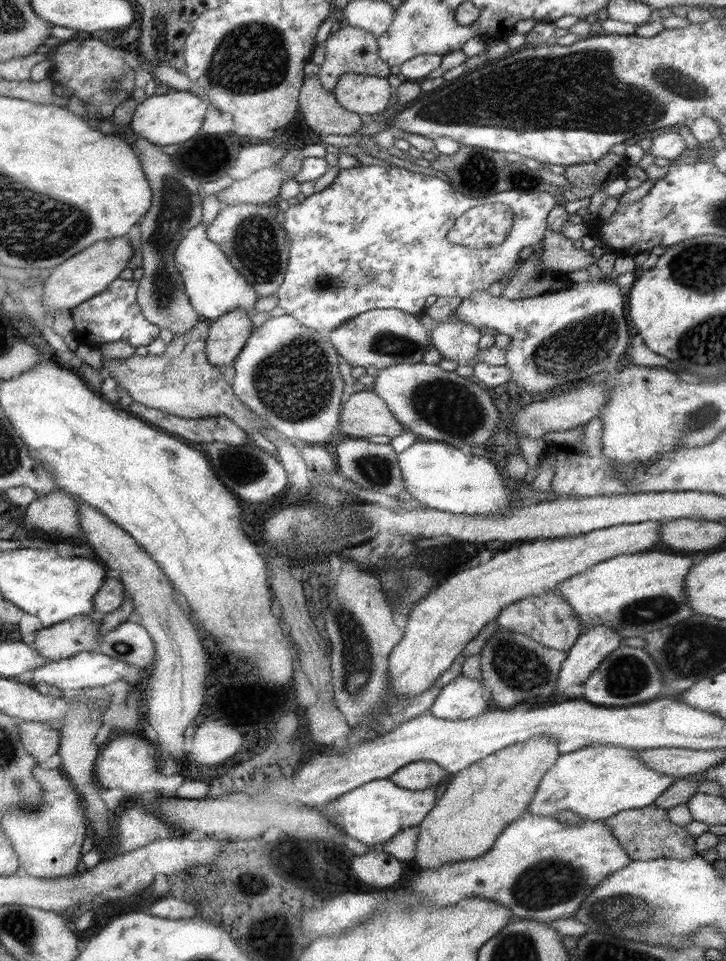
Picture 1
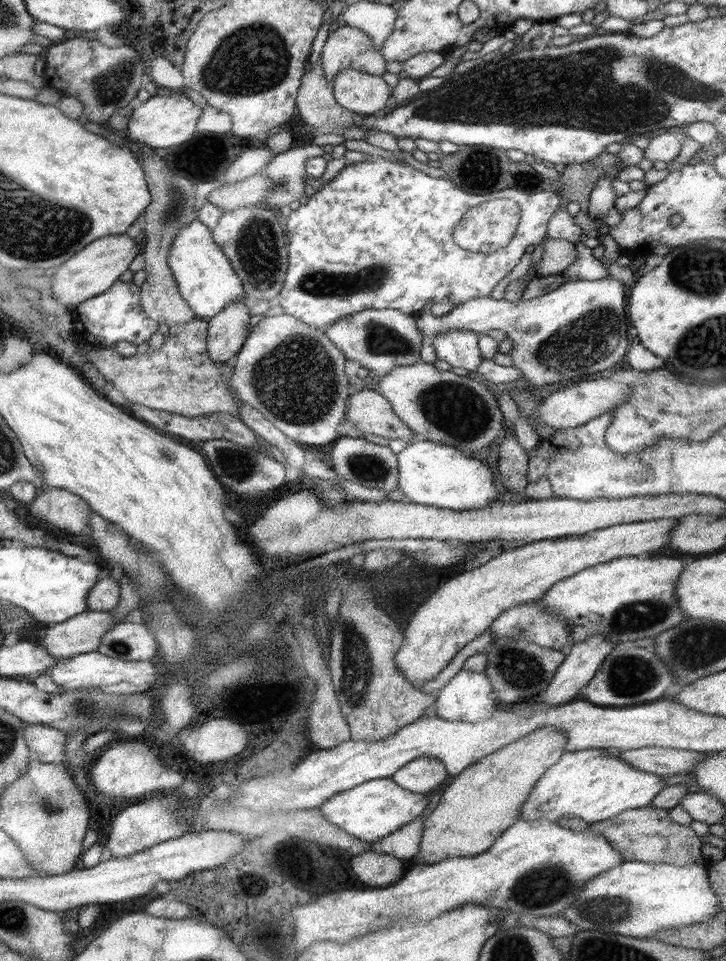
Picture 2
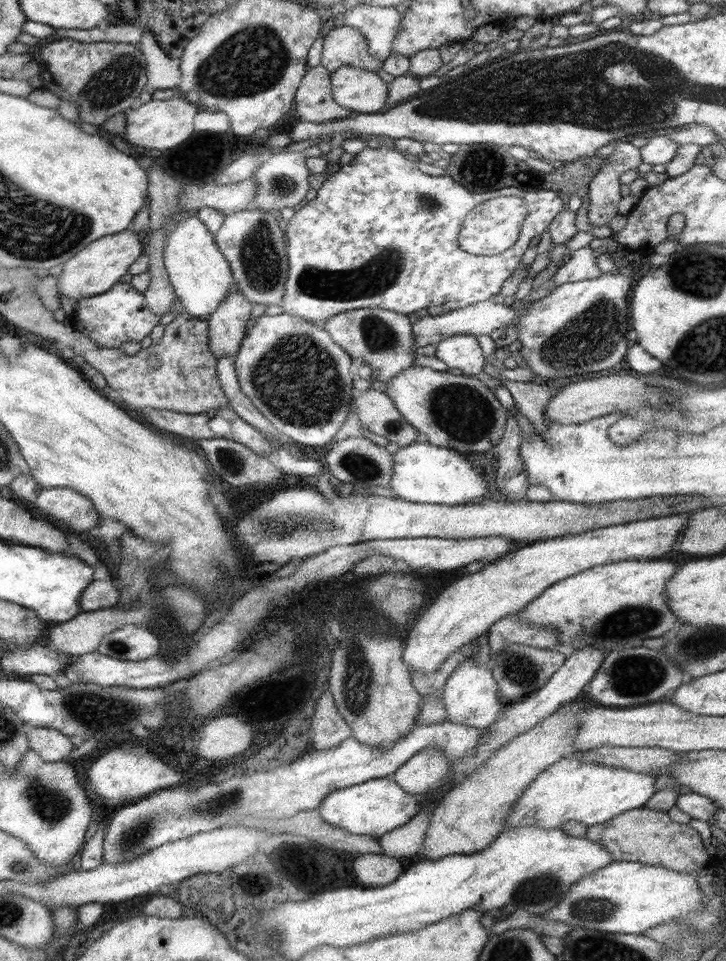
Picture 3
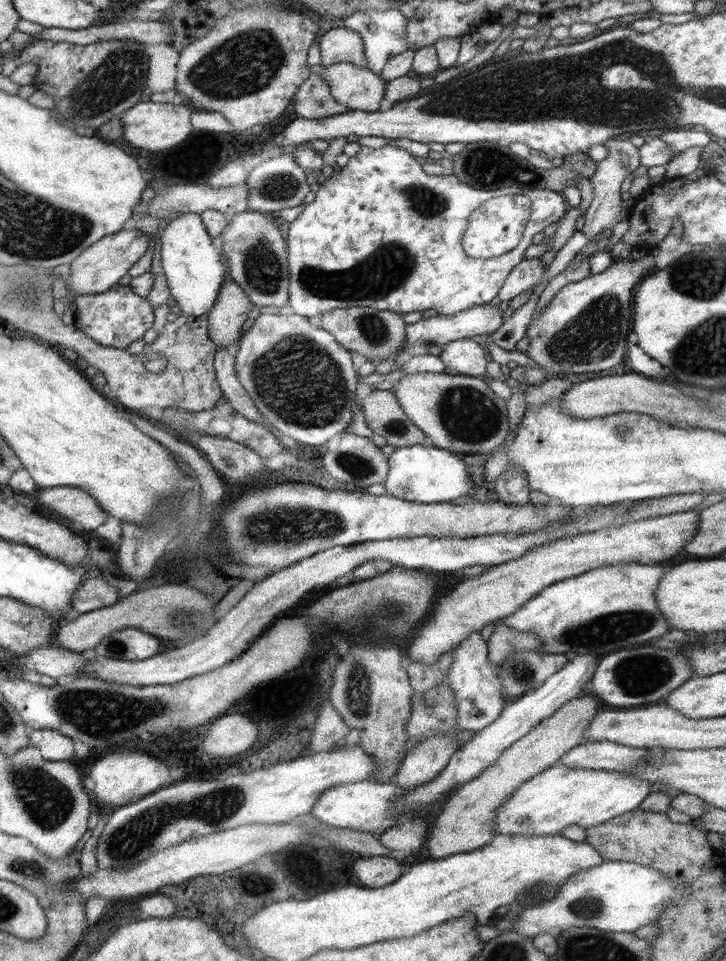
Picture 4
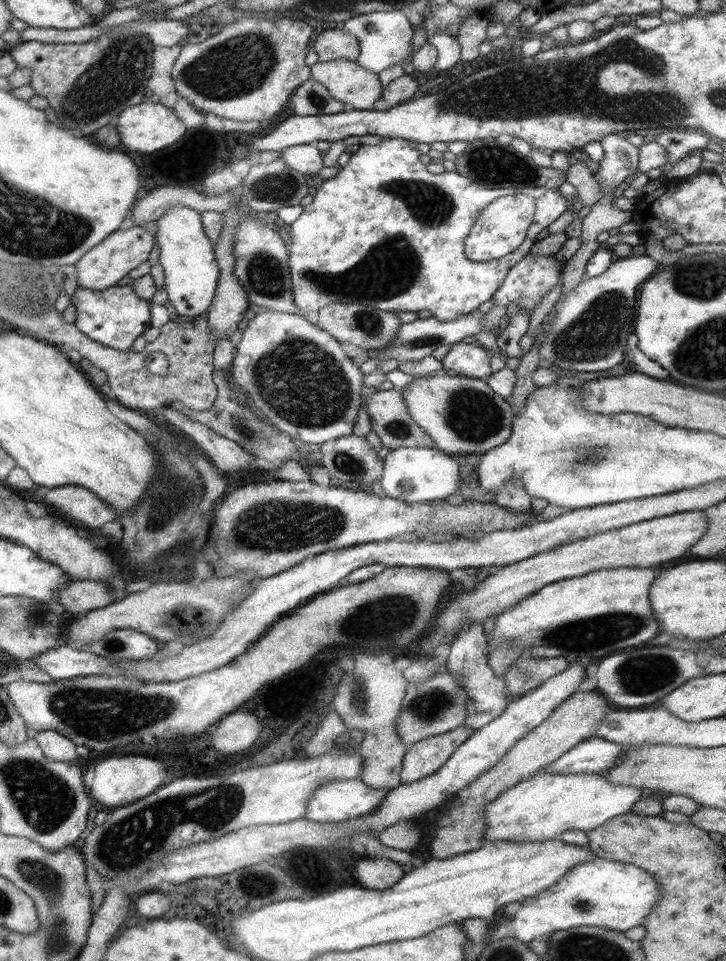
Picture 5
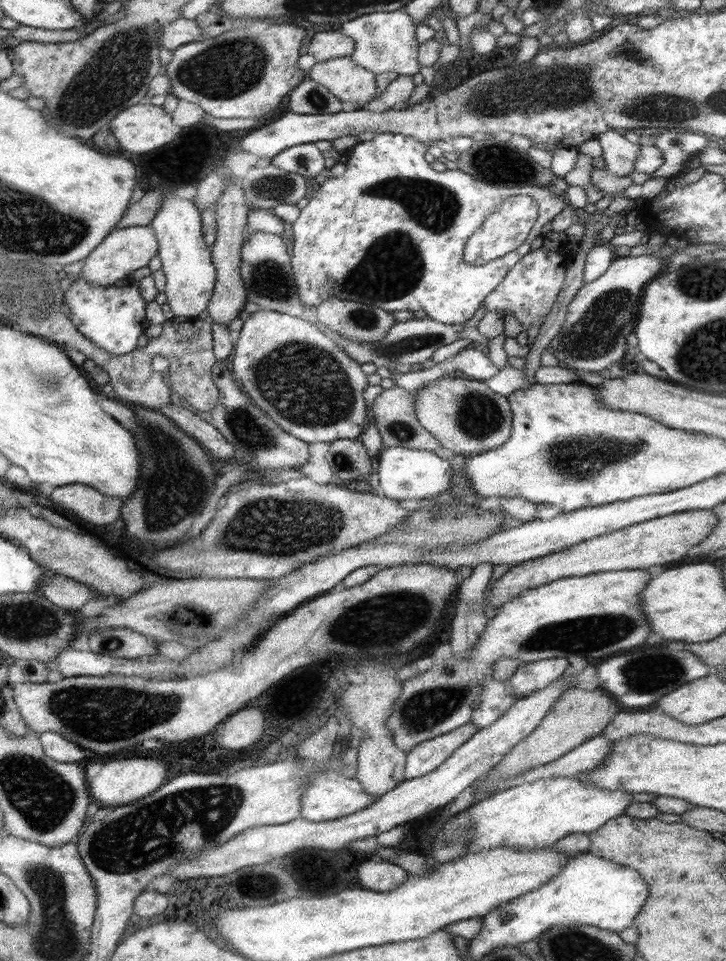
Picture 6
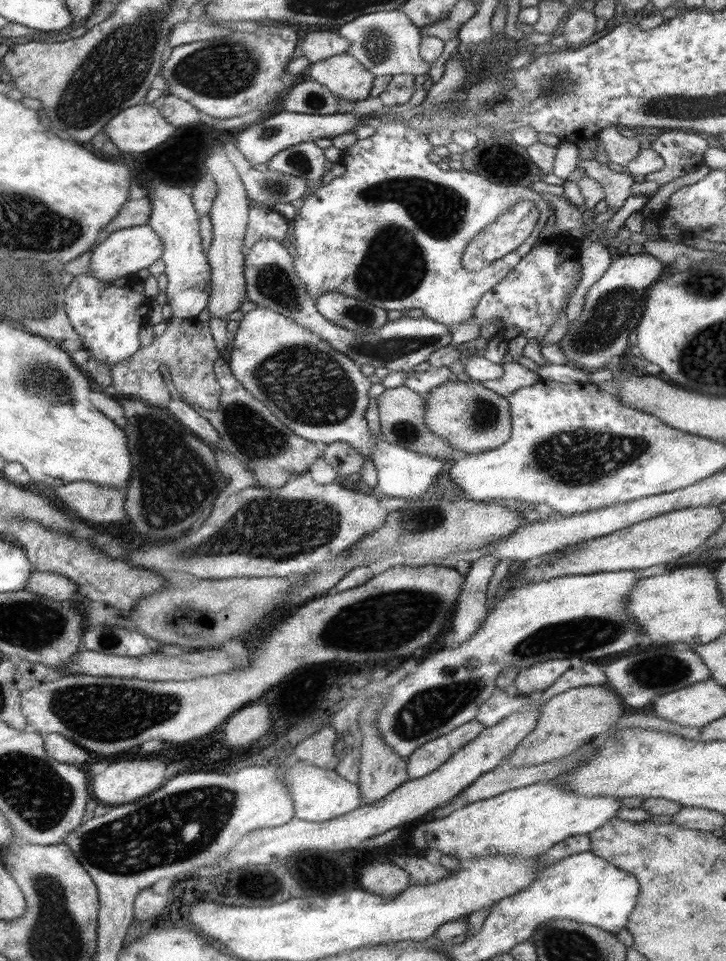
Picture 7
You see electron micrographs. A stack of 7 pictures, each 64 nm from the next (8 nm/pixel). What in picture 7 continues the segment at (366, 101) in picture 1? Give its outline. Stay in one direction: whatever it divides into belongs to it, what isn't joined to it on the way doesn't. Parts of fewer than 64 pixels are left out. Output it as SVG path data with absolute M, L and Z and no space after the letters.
M345 53L311 63L306 78L321 84L336 97L351 102L367 98L374 80L371 73Z

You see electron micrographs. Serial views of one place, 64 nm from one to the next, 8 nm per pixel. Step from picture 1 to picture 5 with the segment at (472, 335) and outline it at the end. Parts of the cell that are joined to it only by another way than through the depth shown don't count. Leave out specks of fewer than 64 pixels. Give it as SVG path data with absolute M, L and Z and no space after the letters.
M456 343L440 361L442 366L433 374L444 374L447 370L453 370L457 375L467 378L484 380L491 374L489 367L489 352L479 344Z

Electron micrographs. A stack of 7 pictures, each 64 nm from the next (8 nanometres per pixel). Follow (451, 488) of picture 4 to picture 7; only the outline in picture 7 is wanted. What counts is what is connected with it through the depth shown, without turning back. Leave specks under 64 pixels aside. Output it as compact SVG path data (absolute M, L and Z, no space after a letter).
M256 306L243 313L231 342L229 370L235 380L248 390L267 410L297 436L311 442L329 444L343 441L352 446L364 460L373 464L377 479L377 488L389 498L415 498L425 492L440 471L443 461L435 460L425 454L405 450L402 446L386 443L381 436L372 437L363 417L369 402L371 383L359 371L359 365L343 354L329 348L329 345L316 334L295 324L288 316L274 313L272 310Z

